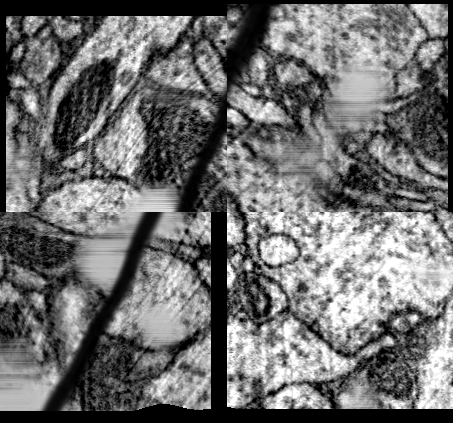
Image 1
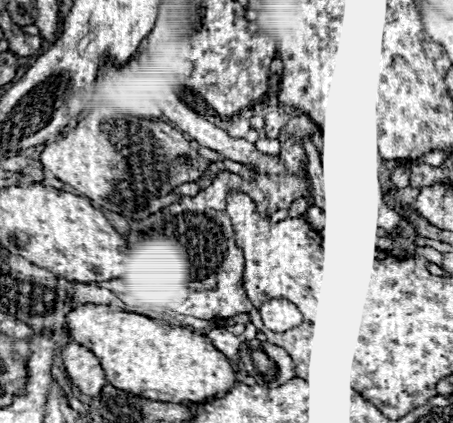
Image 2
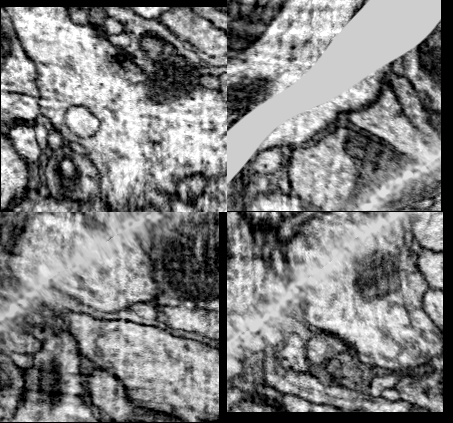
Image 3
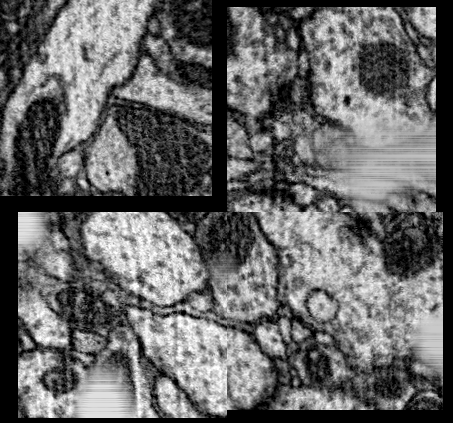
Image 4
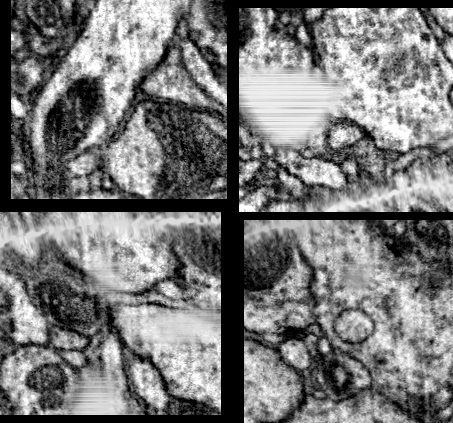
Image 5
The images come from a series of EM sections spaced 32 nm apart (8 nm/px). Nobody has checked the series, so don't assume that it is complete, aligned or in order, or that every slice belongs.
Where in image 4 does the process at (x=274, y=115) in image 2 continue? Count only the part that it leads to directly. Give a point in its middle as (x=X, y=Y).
(x=302, y=146)

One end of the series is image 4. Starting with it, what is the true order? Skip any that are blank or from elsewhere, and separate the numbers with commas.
4, 3, 5, 1, 2

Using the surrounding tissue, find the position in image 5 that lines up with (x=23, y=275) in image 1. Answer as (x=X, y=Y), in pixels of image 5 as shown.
(x=65, y=337)

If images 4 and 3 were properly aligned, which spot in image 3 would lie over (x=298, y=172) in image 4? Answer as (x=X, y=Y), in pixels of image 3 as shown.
(x=291, y=382)

